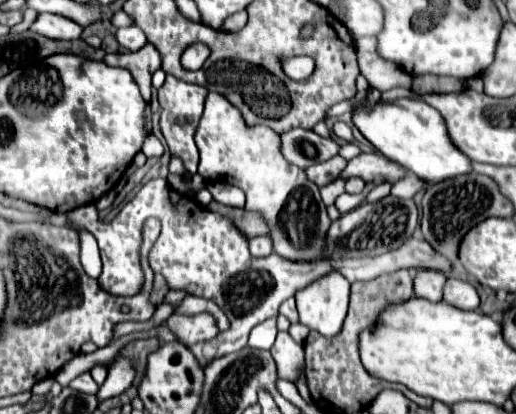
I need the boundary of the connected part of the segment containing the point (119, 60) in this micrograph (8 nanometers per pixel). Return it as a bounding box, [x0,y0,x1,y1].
[104,45,160,101]

